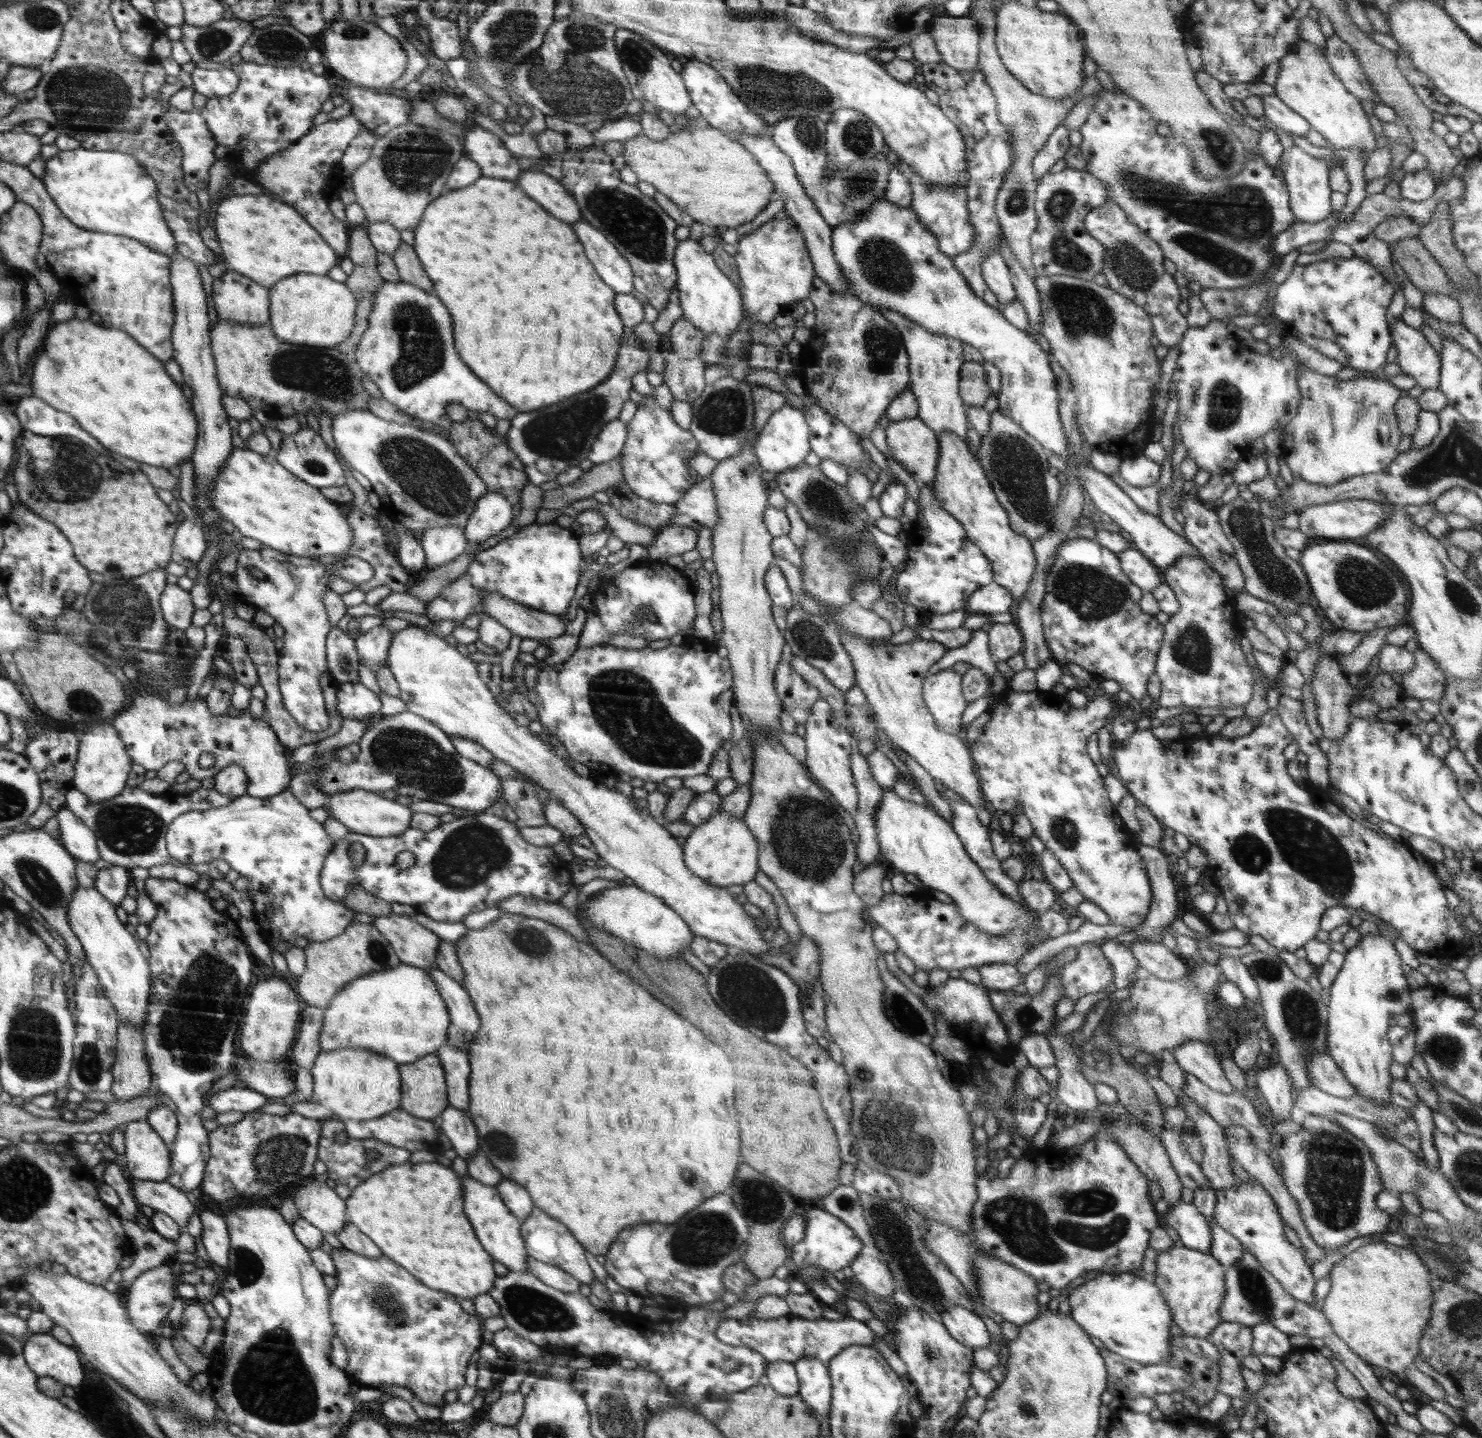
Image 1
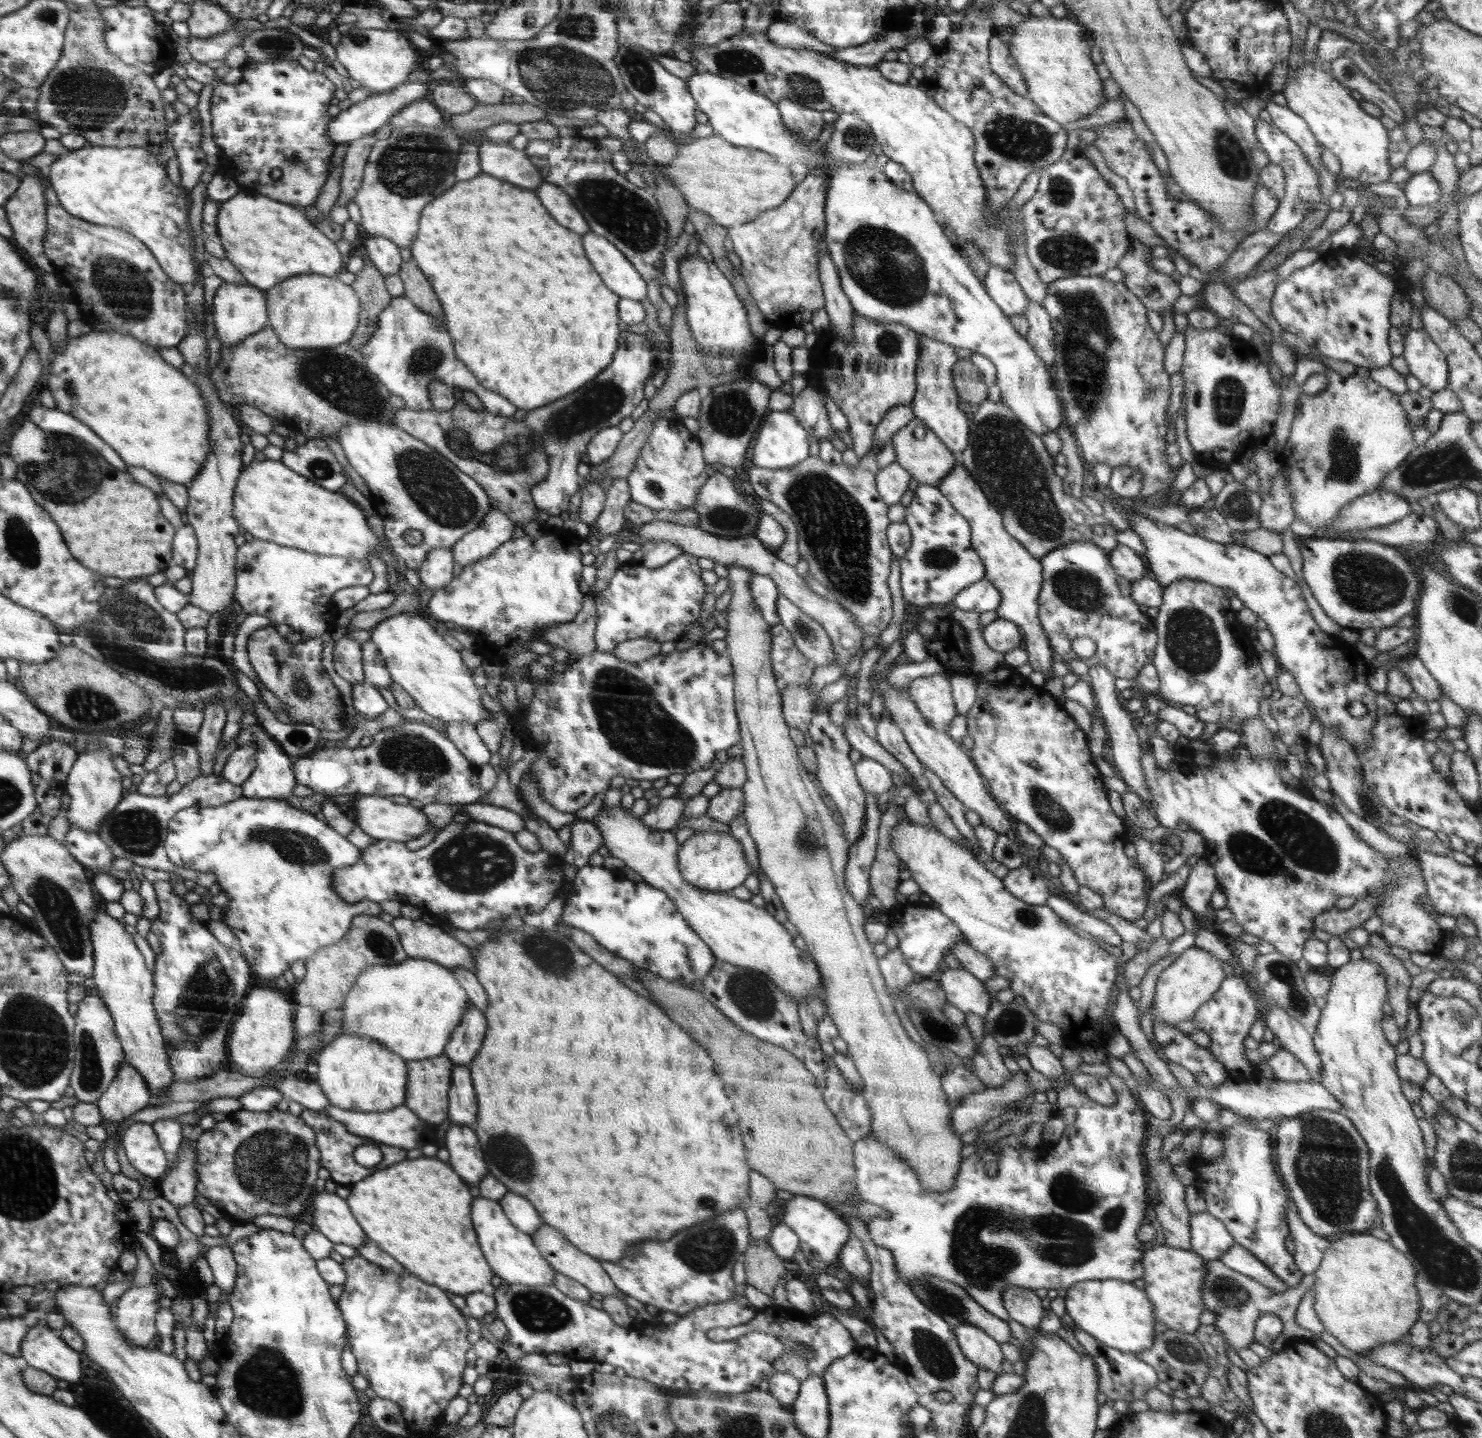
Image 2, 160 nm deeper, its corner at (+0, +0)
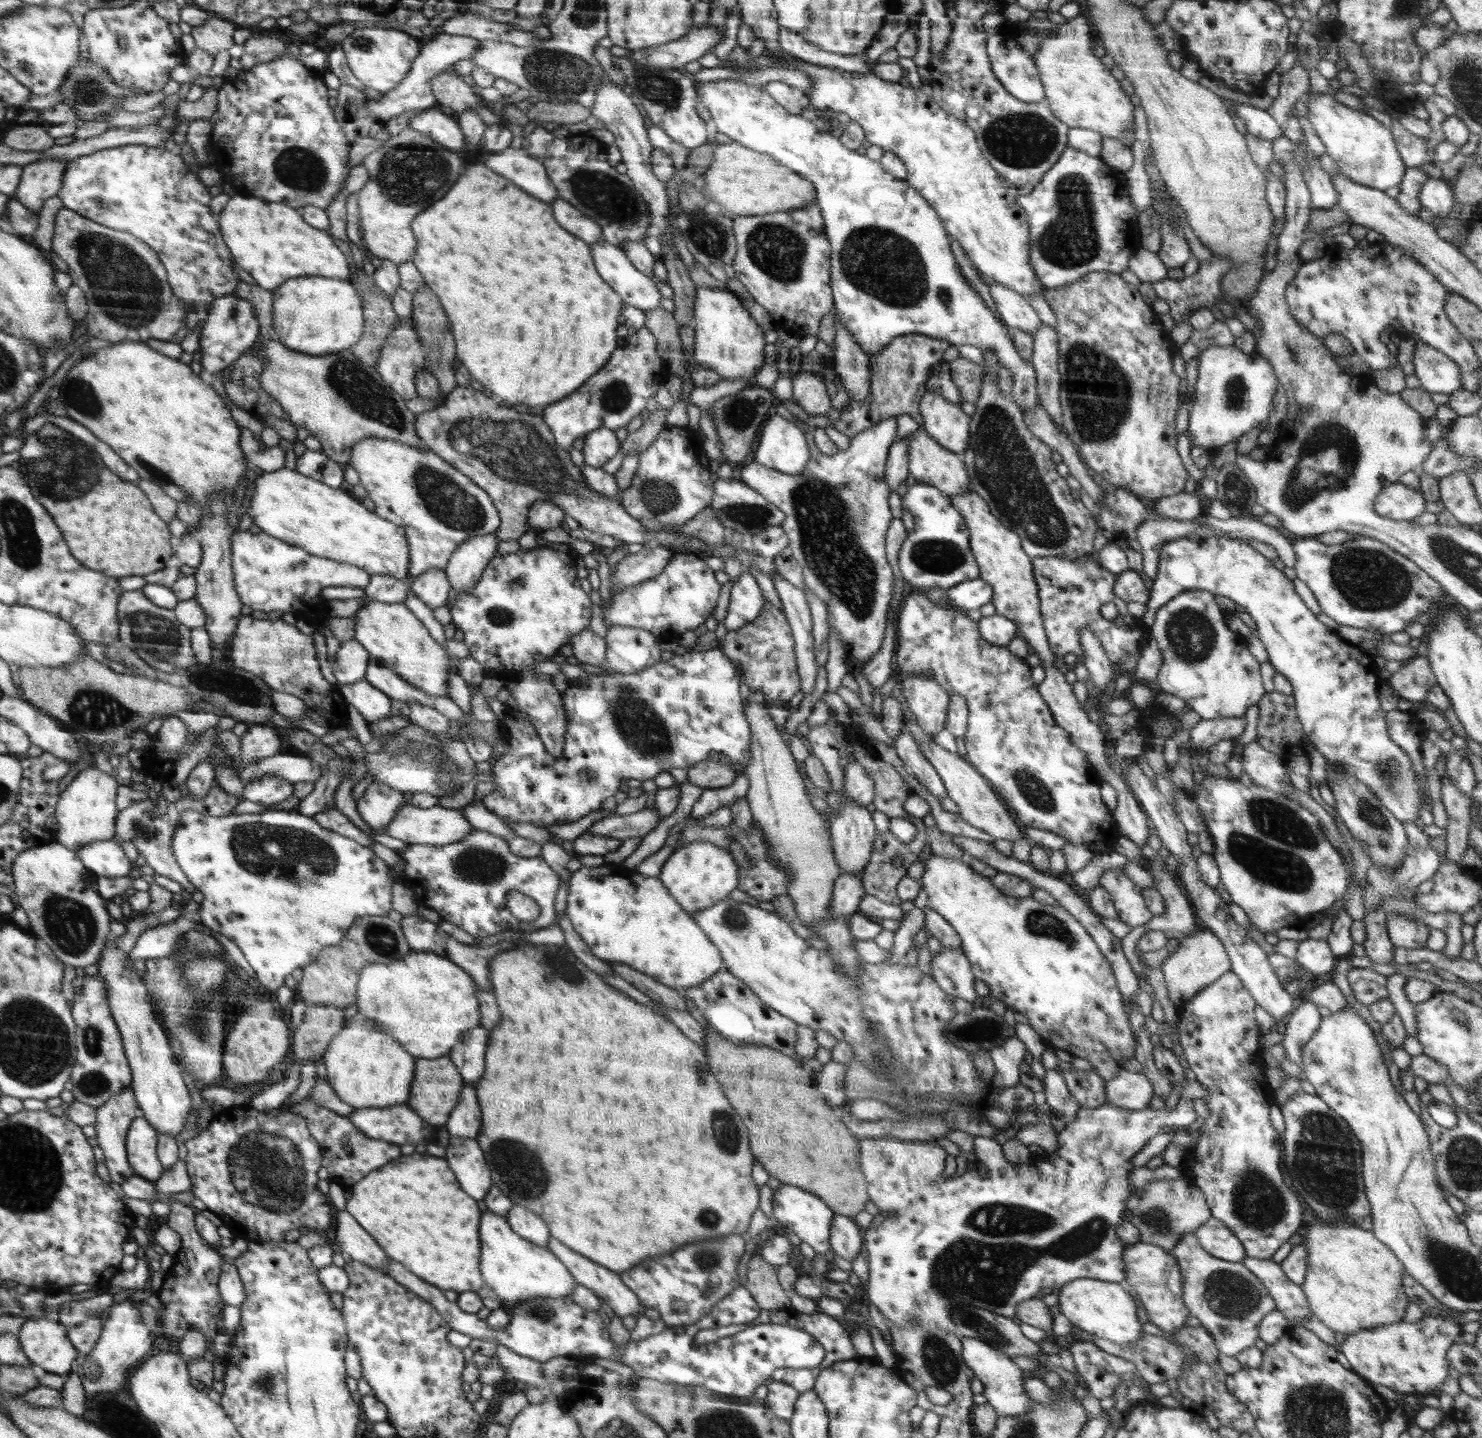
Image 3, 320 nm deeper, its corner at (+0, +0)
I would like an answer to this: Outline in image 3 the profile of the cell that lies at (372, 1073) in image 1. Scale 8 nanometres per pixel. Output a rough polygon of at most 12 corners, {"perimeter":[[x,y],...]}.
{"perimeter":[[363,1014],[322,1059],[355,1110],[410,1101],[416,1057]]}

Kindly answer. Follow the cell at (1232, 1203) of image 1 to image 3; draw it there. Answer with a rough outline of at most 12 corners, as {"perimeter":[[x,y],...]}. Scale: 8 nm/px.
{"perimeter":[[1234,972],[1179,1009],[1210,1111],[1186,1170],[1247,1256],[1300,1224],[1256,1004]]}

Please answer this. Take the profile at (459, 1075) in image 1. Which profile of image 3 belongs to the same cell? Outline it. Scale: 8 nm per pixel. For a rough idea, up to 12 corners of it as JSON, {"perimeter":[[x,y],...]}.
{"perimeter":[[464,1083],[445,1124],[451,1136],[477,1138],[482,1126],[475,1087]]}

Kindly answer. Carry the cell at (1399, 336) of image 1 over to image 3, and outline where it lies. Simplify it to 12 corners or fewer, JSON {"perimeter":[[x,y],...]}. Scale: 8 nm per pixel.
{"perimeter":[[1416,341],[1412,362],[1425,391],[1452,394],[1461,370],[1449,356]]}

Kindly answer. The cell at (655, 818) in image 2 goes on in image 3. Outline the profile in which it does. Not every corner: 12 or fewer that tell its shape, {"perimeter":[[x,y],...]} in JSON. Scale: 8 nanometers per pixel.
{"perimeter":[[655,808],[608,815],[587,832],[622,842],[644,837],[663,819]]}

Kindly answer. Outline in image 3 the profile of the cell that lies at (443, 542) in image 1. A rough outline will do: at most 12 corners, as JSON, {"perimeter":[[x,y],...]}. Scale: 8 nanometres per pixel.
{"perimeter":[[441,568],[409,583],[432,611],[445,606],[451,584]]}

